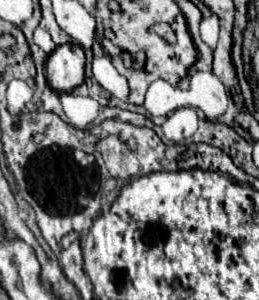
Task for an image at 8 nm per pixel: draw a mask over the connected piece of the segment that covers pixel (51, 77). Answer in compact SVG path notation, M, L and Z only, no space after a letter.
M77 44L57 46L45 64L45 78L53 92L71 92L83 84L85 54Z

